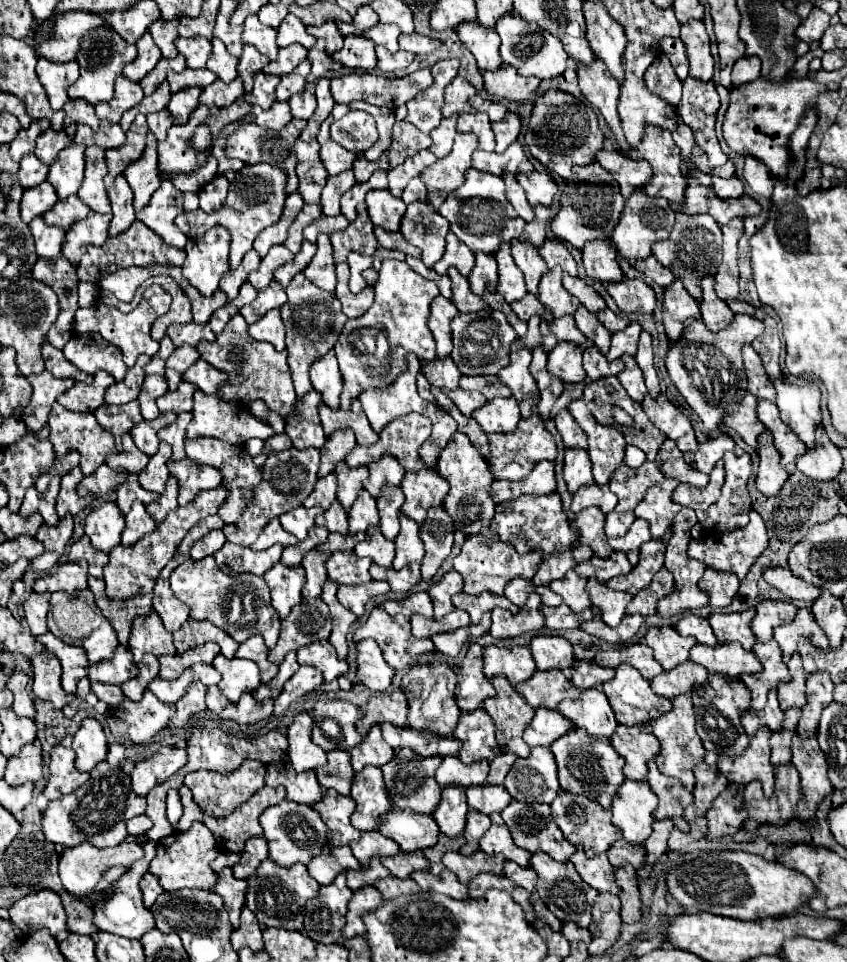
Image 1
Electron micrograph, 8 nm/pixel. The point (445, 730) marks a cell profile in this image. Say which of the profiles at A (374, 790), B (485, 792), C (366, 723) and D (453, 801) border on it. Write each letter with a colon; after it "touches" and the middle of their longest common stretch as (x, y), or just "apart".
A: apart
B: apart
C: touches (407, 702)
D: apart

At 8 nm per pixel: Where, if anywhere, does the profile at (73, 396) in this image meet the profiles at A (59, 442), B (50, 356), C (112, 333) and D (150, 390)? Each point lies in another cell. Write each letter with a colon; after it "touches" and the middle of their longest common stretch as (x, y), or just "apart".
A: touches (72, 410)
B: touches (85, 382)
C: apart
D: apart

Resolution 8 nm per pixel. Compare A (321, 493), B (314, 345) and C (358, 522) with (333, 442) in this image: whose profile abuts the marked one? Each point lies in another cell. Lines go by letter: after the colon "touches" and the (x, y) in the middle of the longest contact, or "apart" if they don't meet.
A: touches (325, 475)
B: apart
C: apart

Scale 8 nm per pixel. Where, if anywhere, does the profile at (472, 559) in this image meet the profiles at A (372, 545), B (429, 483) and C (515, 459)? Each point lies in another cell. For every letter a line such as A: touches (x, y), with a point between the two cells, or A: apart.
A: apart
B: apart
C: apart

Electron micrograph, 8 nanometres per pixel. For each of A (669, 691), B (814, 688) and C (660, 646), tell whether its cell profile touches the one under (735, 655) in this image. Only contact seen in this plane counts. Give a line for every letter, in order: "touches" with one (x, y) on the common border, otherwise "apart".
A: touches (701, 665)
B: apart
C: touches (690, 650)

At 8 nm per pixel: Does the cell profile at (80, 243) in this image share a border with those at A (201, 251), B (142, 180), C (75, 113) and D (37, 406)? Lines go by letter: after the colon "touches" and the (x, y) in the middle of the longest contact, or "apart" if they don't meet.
A: apart
B: apart
C: apart
D: apart

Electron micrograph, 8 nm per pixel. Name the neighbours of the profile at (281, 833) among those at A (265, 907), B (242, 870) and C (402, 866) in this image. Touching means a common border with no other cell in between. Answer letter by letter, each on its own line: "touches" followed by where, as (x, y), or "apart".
A: touches (285, 866)
B: touches (267, 845)
C: apart

